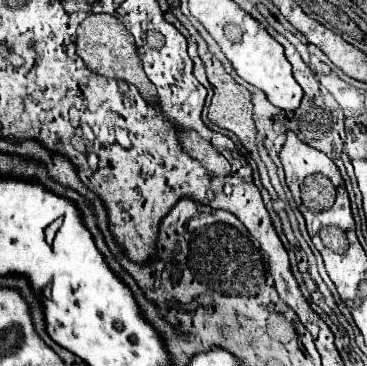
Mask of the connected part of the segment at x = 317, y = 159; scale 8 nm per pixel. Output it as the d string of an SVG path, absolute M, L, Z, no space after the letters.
M287 132L287 142L283 144L279 152L279 160L285 170L285 180L299 182L299 192L301 192L301 180L305 180L305 176L313 176L313 172L321 172L321 176L329 176L329 180L337 184L337 200L333 200L333 206L341 202L349 204L349 196L345 194L345 188L341 186L345 182L335 162L327 158L323 152L301 142L293 132Z

